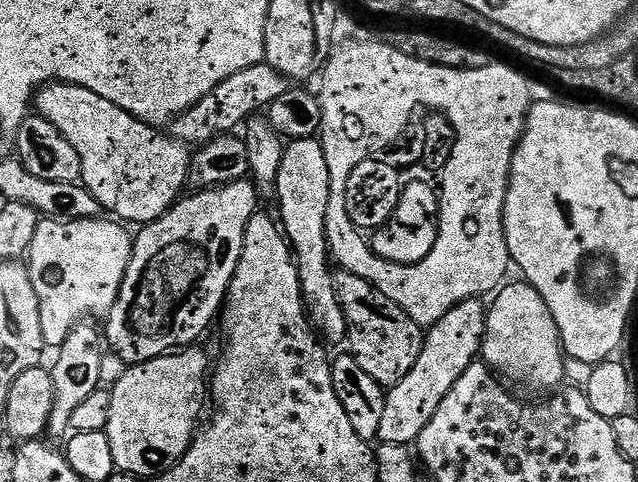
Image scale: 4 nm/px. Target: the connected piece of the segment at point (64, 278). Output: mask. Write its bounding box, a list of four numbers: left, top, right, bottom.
[25,217,133,348]

